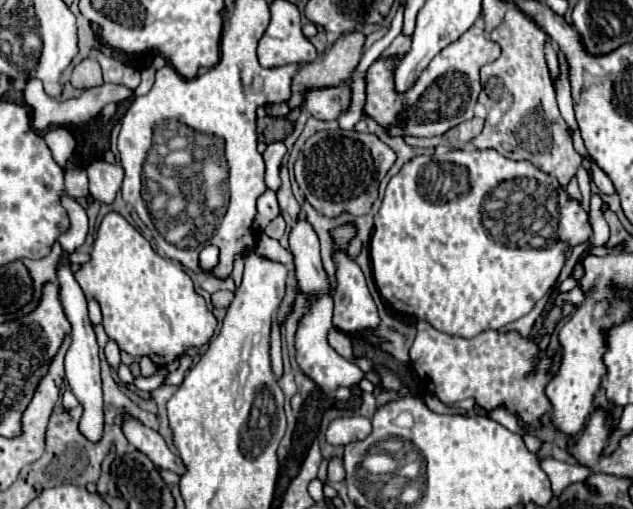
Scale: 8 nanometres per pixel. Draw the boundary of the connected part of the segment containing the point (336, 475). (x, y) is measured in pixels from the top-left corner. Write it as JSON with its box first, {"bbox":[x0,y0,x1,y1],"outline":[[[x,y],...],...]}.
{"bbox":[328,457,344,483],"outline":[[[332,457],[328,461],[328,483],[336,483],[336,481],[344,481],[344,467],[342,467],[342,459]]]}

